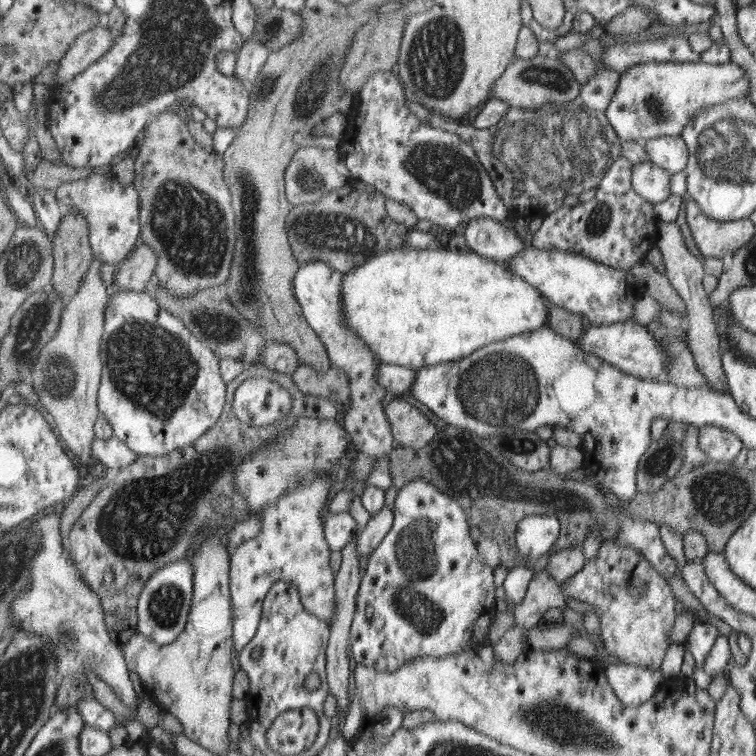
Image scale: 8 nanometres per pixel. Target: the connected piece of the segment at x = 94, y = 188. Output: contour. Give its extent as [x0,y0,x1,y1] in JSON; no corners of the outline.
[55,173,140,264]

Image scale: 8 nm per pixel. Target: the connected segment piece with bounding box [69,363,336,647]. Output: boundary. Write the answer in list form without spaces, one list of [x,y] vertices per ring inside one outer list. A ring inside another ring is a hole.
[[[248,364],[245,369],[234,380],[228,383],[227,397],[224,412],[217,424],[211,426],[202,437],[182,449],[159,456],[150,457],[138,455],[134,463],[120,467],[112,472],[111,477],[102,487],[102,492],[96,494],[95,498],[82,516],[72,526],[70,530],[70,560],[76,566],[78,574],[91,589],[94,589],[101,598],[101,605],[105,612],[106,632],[110,635],[110,640],[118,646],[129,642],[130,638],[137,631],[137,602],[140,600],[141,590],[146,582],[153,577],[154,572],[162,566],[169,565],[170,562],[184,560],[184,556],[190,552],[188,546],[192,544],[194,536],[199,534],[201,528],[218,528],[232,526],[236,523],[245,521],[250,515],[246,499],[242,499],[235,492],[233,486],[233,470],[252,453],[262,447],[271,445],[271,442],[284,431],[287,431],[298,417],[305,416],[310,418],[334,419],[336,416],[336,402],[324,397],[314,396],[304,393],[296,388],[290,378],[286,378],[286,390],[290,393],[292,401],[291,413],[282,420],[255,427],[247,425],[235,417],[232,410],[233,396],[239,384],[247,378],[254,376],[270,377],[273,371],[266,368],[263,364]],[[226,496],[232,502],[232,507],[228,509],[226,515],[216,513],[214,502],[216,498]]]

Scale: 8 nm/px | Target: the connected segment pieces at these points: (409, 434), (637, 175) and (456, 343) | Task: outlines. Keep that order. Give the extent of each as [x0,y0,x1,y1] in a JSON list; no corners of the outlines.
[[385,397,438,448],[633,160,671,202],[341,246,550,370]]

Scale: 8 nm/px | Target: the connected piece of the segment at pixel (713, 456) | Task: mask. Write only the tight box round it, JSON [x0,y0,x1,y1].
[699,426,745,462]

